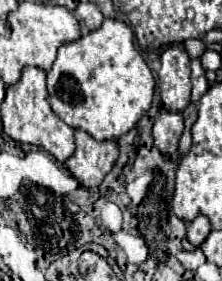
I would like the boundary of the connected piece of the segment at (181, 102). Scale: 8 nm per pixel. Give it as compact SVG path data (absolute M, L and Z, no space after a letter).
M170 45L160 55L158 85L166 109L186 109L190 103L190 57L180 45Z

